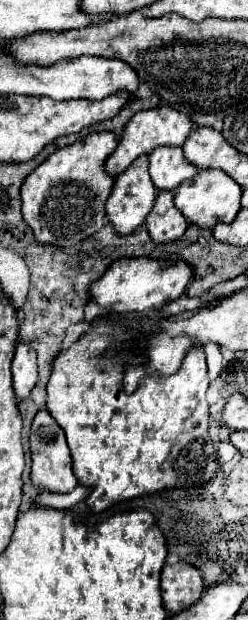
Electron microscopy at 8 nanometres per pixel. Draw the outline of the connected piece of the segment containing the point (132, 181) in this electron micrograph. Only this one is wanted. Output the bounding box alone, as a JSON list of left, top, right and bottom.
[106,155,156,235]

